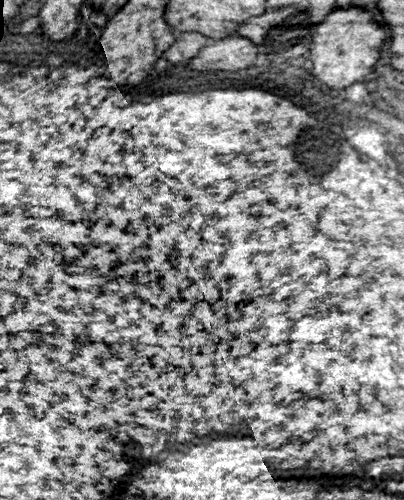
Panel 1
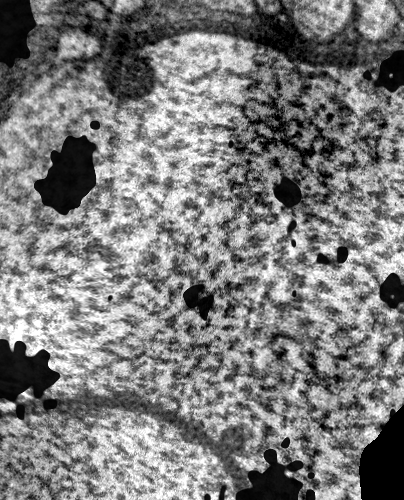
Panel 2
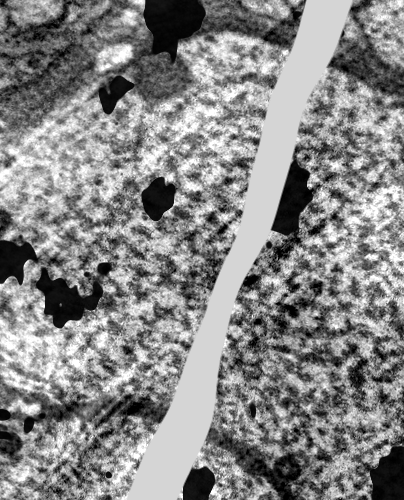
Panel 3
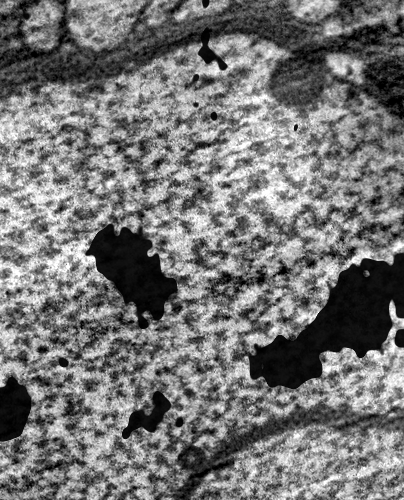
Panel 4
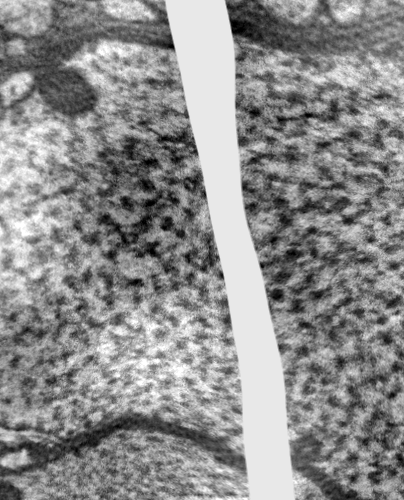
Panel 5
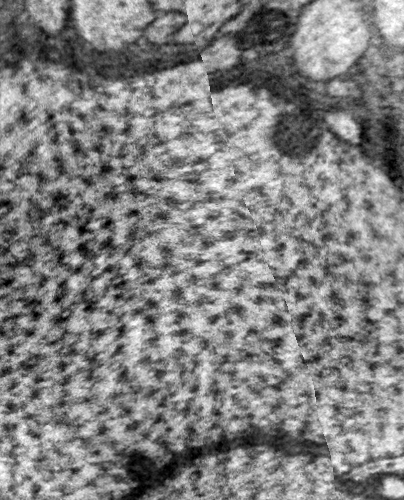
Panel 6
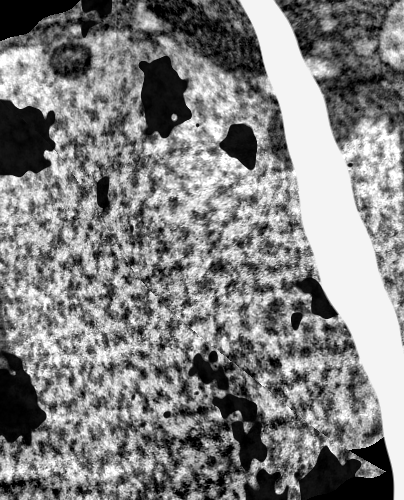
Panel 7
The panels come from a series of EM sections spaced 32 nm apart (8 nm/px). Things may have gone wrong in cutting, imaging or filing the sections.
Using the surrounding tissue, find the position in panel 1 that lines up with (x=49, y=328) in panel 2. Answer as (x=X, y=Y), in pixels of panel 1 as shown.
(x=340, y=393)

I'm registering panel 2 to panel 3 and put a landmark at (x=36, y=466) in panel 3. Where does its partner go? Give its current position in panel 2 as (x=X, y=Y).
(x=22, y=459)

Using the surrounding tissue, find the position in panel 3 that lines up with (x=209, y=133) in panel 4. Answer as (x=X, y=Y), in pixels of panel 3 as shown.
(x=249, y=129)

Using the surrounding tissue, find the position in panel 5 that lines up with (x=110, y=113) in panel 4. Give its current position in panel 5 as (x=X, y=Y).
(x=302, y=88)

